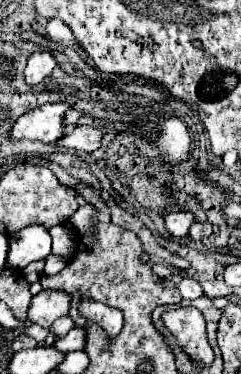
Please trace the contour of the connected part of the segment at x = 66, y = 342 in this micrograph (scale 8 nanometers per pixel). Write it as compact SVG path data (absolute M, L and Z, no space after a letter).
M74 327L64 339L56 337L54 347L58 347L58 351L84 351L86 349L86 329L84 327Z

